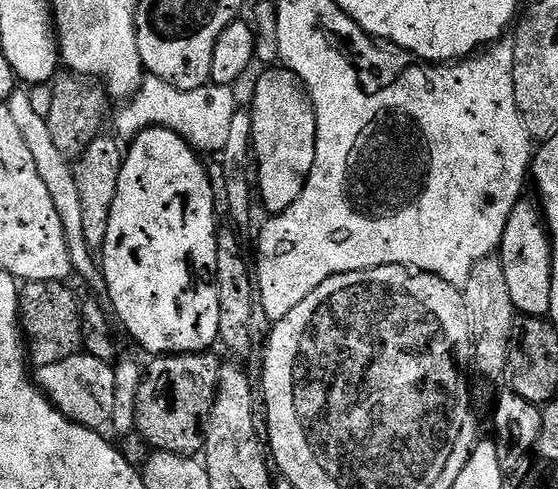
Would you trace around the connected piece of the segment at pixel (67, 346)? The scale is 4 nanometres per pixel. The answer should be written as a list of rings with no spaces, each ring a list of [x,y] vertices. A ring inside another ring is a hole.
[[[60,280],[29,282],[18,290],[18,320],[27,338],[27,355],[34,368],[55,365],[67,357],[78,355],[84,348],[80,300]]]

